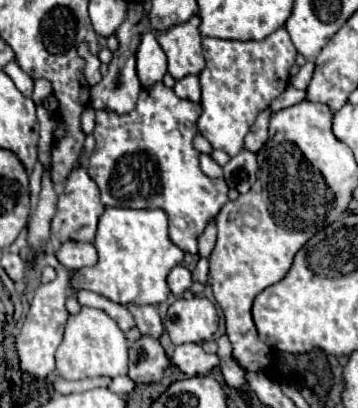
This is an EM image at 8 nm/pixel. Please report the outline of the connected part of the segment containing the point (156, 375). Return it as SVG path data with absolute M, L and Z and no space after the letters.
M141 335L139 341L129 347L129 377L137 383L157 383L163 371L169 367L169 357L159 339Z

